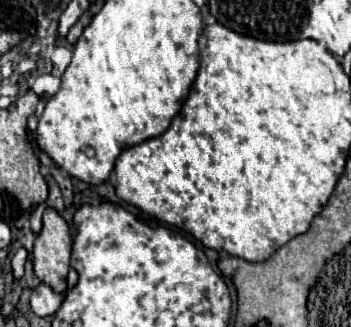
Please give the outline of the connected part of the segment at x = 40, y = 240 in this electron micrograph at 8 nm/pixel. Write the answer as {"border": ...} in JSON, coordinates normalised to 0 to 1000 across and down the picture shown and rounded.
{"border":[[[134,636],[123,648],[123,703],[100,728],[94,752],[94,813],[105,850],[134,875],[157,881],[157,893],[179,893],[191,881],[197,783],[197,691],[162,642]]]}

